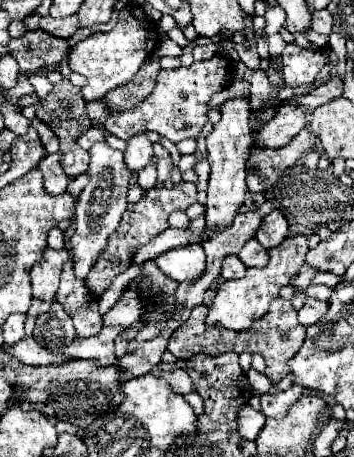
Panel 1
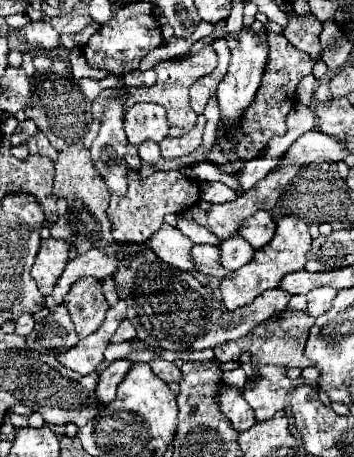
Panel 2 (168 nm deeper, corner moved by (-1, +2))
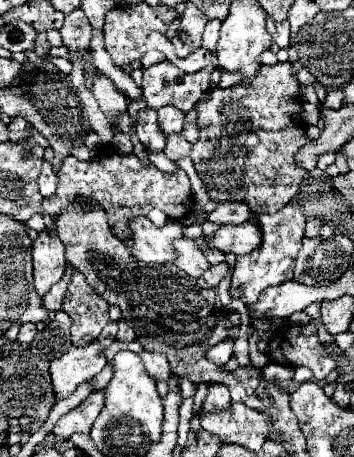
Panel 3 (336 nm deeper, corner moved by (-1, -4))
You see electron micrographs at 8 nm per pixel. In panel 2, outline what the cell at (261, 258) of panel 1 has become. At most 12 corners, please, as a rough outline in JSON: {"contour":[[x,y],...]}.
{"contour":[[236,234],[220,244],[220,266],[242,268],[254,248]]}

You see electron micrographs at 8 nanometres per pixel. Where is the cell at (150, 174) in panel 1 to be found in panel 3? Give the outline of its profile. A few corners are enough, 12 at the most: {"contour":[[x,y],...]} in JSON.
{"contour":[[140,110],[136,134],[150,154],[164,150],[166,136],[156,112]]}

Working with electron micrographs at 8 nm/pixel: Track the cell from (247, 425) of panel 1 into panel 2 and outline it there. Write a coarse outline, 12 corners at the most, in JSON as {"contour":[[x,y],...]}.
{"contour":[[240,388],[218,390],[220,412],[244,432],[256,424]]}

